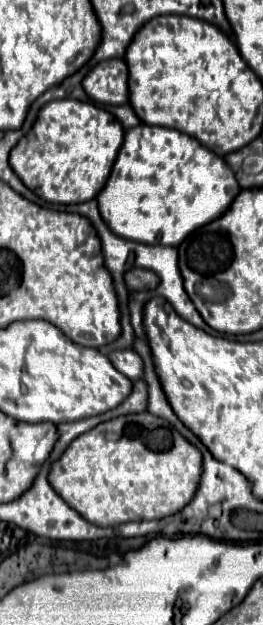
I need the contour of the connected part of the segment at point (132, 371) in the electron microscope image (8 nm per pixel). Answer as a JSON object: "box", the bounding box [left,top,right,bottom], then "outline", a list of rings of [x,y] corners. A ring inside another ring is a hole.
{"box":[108,349,144,381],"outline":[[[134,349],[112,351],[108,357],[112,359],[112,365],[116,365],[116,369],[120,373],[124,373],[128,379],[136,381],[136,379],[144,377],[144,361]]]}

